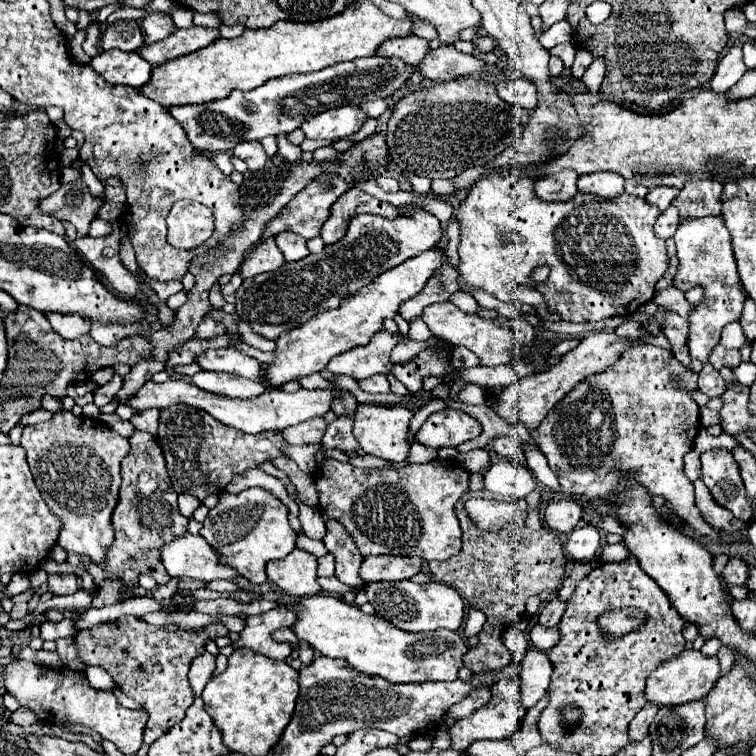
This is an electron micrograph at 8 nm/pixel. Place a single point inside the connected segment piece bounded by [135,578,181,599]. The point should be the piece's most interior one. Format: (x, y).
(167, 591)

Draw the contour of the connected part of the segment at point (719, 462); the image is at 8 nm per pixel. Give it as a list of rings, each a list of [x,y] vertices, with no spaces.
[[[711,449],[701,455],[701,481],[709,487],[715,501],[727,507],[737,519],[749,521],[753,517],[751,505],[745,497],[745,485],[739,473],[739,463],[729,449]]]

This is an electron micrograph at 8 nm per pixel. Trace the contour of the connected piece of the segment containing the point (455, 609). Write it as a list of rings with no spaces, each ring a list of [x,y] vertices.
[[[379,581],[379,583],[369,583],[367,585],[367,597],[369,603],[375,607],[375,613],[395,627],[409,631],[409,633],[419,633],[419,631],[435,631],[435,629],[451,629],[457,631],[463,621],[463,599],[459,593],[443,583],[431,581],[425,585],[417,585],[413,581]]]

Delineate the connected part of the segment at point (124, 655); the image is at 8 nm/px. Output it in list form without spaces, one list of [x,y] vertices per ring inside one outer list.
[[[125,615],[117,621],[99,623],[91,629],[79,629],[75,635],[77,655],[85,665],[99,665],[109,671],[123,693],[149,711],[143,741],[153,743],[165,735],[179,719],[183,719],[187,707],[193,703],[193,691],[187,681],[189,665],[195,657],[205,653],[205,643],[219,635],[227,635],[229,629],[219,621],[203,627],[201,631],[167,631],[165,627],[149,625],[139,617]]]

